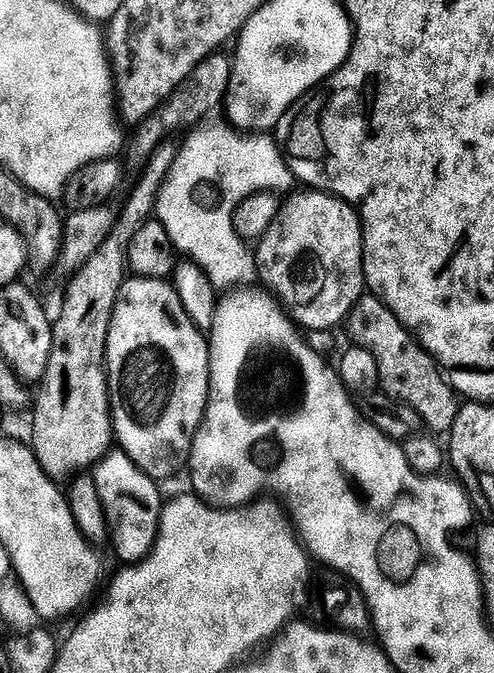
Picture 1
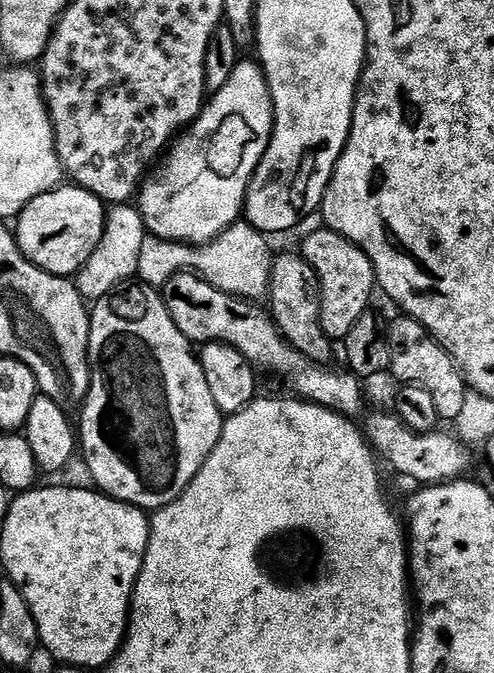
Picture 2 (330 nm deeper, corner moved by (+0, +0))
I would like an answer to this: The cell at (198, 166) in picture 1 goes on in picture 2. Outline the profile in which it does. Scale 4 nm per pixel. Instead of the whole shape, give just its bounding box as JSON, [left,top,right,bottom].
[136,222,274,302]

